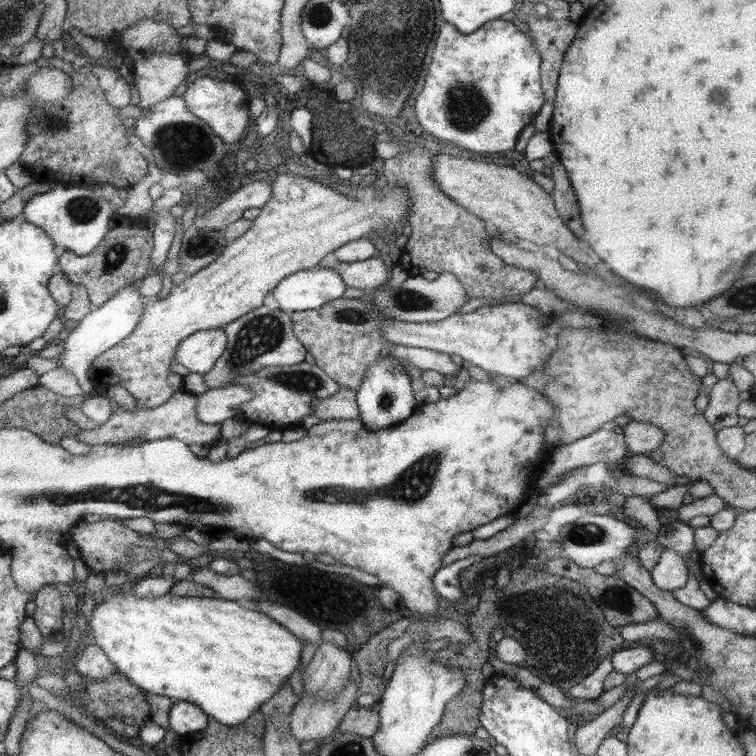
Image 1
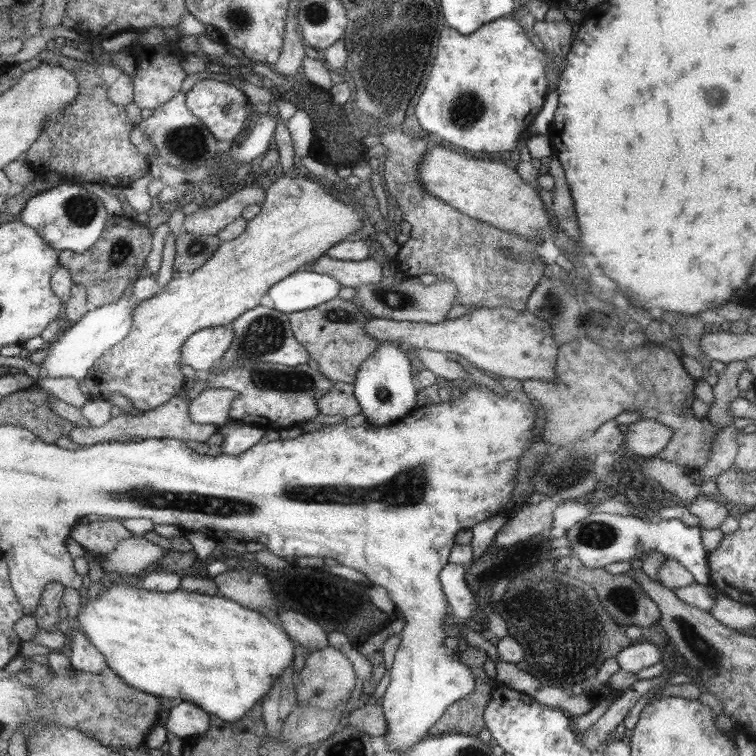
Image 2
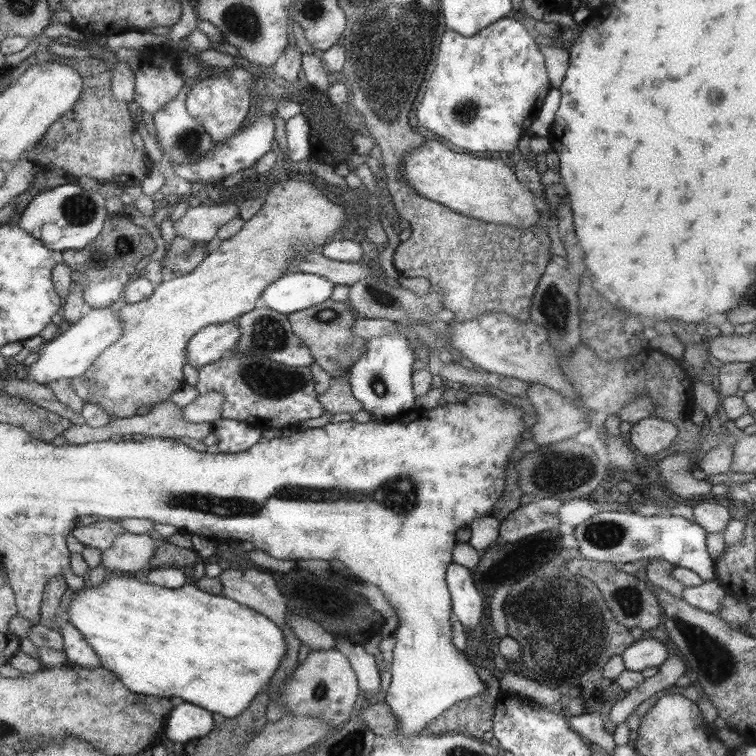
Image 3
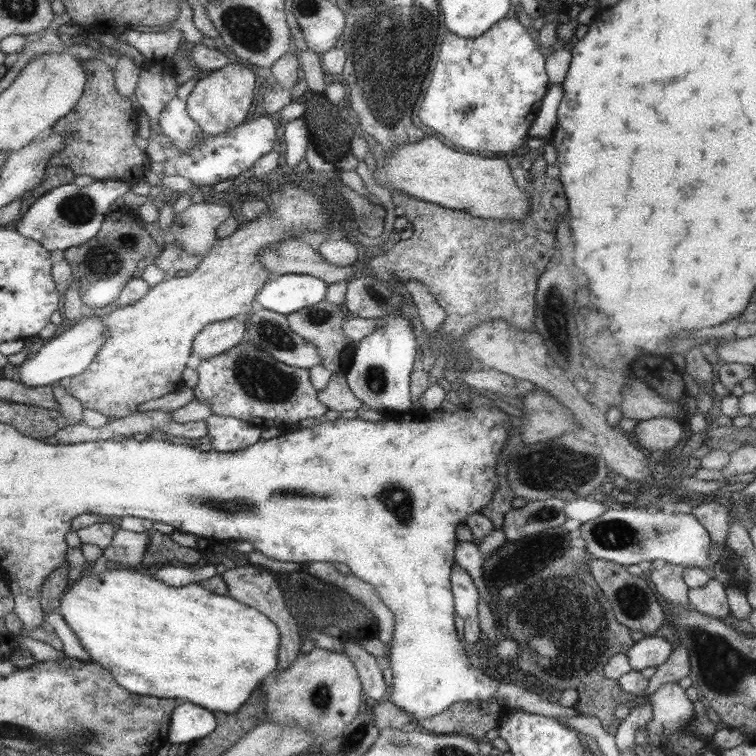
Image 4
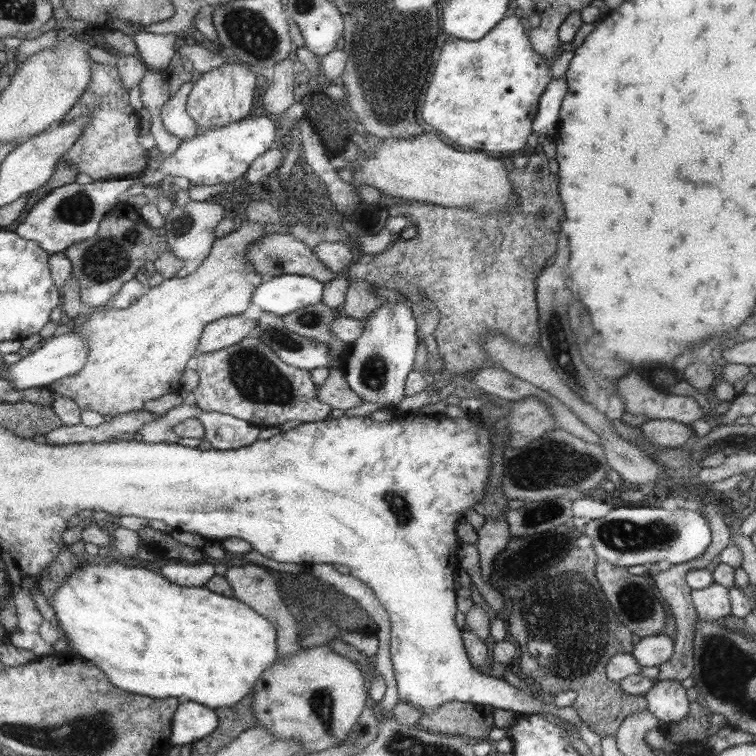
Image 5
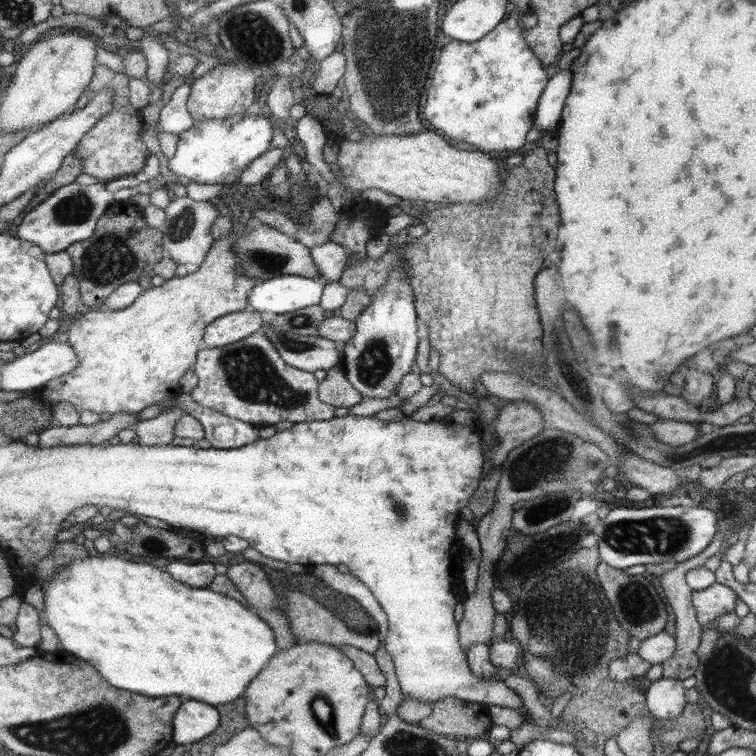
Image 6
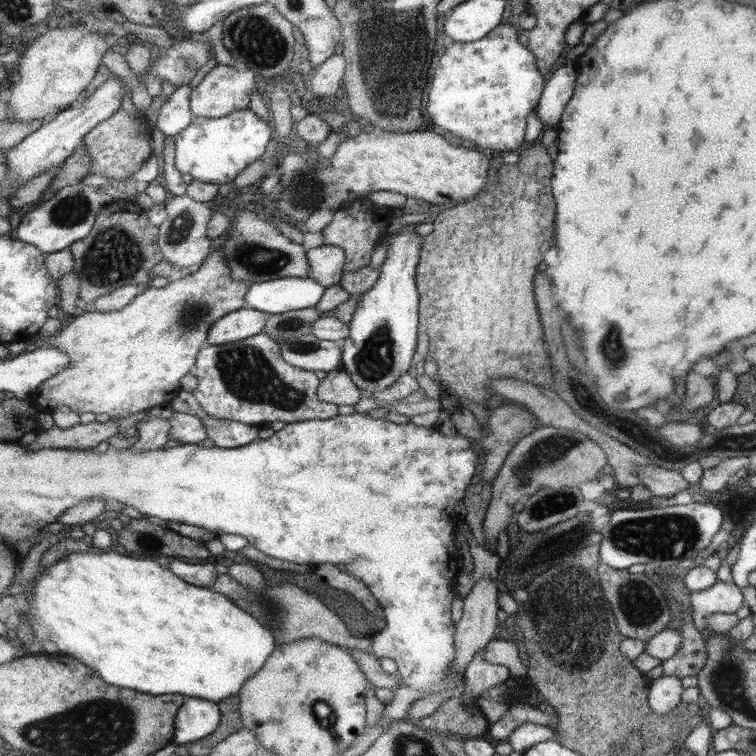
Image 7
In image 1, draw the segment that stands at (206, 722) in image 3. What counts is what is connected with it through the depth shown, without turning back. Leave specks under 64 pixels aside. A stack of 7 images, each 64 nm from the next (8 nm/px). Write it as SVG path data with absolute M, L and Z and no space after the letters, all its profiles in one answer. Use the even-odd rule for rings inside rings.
M176 701L168 714L168 726L175 735L181 736L199 732L207 726L207 718L202 709L185 701Z

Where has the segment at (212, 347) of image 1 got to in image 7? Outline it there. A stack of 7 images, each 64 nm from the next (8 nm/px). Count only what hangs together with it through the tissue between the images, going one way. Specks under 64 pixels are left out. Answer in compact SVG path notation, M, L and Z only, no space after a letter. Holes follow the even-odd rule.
M246 306L215 320L207 335L209 345L227 344L262 332L267 314Z

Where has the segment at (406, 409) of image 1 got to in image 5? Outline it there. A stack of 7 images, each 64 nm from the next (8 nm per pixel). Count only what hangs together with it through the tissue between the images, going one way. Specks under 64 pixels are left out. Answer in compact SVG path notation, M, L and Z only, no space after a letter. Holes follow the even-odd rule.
M390 297L387 303L379 305L375 311L363 319L363 333L352 343L348 343L347 366L344 370L347 385L362 401L376 404L378 408L396 410L397 404L405 397L405 381L407 372L411 373L413 366L413 354L417 348L417 338L415 338L414 313L405 302L399 302Z

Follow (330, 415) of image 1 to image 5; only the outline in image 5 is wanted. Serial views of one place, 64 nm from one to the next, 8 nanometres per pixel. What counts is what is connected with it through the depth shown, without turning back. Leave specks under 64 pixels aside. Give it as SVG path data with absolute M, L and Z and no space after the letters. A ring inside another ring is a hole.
M338 368L329 369L325 382L319 386L318 398L331 409L343 411L360 406L363 402L347 385L345 373Z

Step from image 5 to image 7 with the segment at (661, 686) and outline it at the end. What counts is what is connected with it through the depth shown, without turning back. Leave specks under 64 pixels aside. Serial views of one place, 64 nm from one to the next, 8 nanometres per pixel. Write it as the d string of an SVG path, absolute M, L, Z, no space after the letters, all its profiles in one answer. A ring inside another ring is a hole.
M660 675L649 681L647 703L649 709L659 715L675 710L677 702L685 690L681 687L680 678L676 676Z

